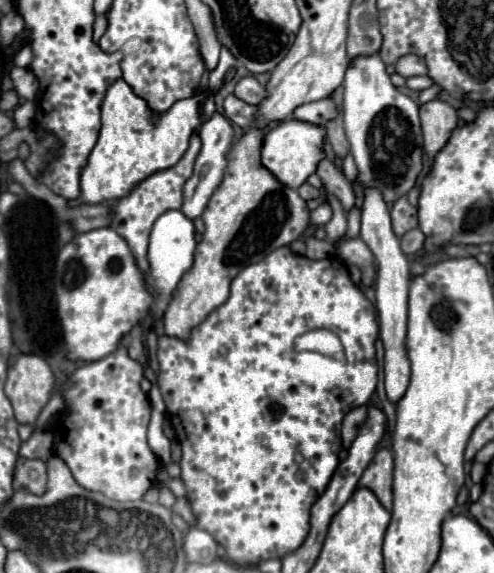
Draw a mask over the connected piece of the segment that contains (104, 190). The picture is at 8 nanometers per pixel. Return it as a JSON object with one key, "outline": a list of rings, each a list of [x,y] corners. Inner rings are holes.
{"outline":[[[117,79],[107,89],[101,105],[101,131],[81,169],[81,193],[77,199],[69,199],[67,205],[97,205],[123,199],[149,175],[173,167],[185,155],[193,131],[201,125],[199,105],[203,99],[205,95],[195,95],[177,101],[163,115],[153,115],[147,103],[139,99],[123,79]]]}

